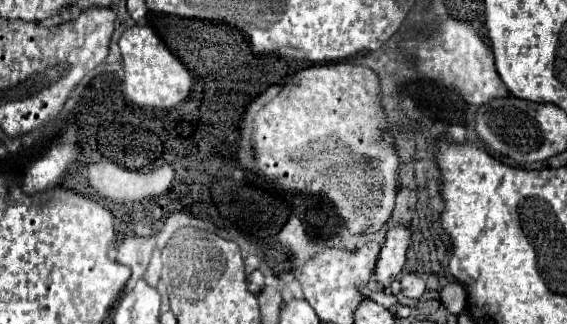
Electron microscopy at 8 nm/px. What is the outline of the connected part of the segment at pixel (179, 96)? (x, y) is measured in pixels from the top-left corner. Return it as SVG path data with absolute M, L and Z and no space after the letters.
M136 24L124 31L120 37L120 49L124 59L124 81L122 97L126 97L126 107L152 107L152 109L172 109L182 103L192 87L192 75L182 65L182 61L164 45L154 27L150 24Z

